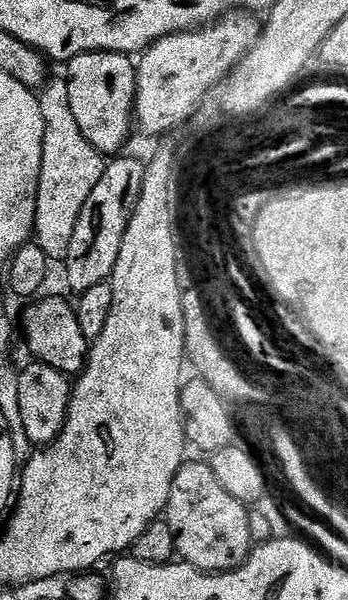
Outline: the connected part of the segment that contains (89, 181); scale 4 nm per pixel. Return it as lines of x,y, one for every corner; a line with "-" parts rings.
51,77
39,93
40,112
44,119
44,148
41,150
40,184
37,186
35,239
51,258
64,258
71,244
76,221
92,189
106,174
105,155
88,144
80,132
68,104
65,77

